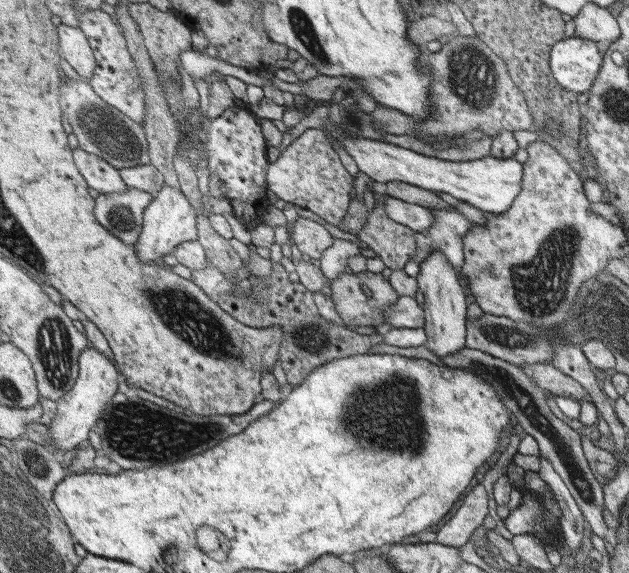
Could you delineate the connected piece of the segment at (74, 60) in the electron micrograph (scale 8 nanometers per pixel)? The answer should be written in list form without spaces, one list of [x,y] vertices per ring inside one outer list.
[[[60,23],[59,38],[62,58],[70,64],[78,76],[84,80],[90,79],[96,60],[83,32],[77,26]]]

